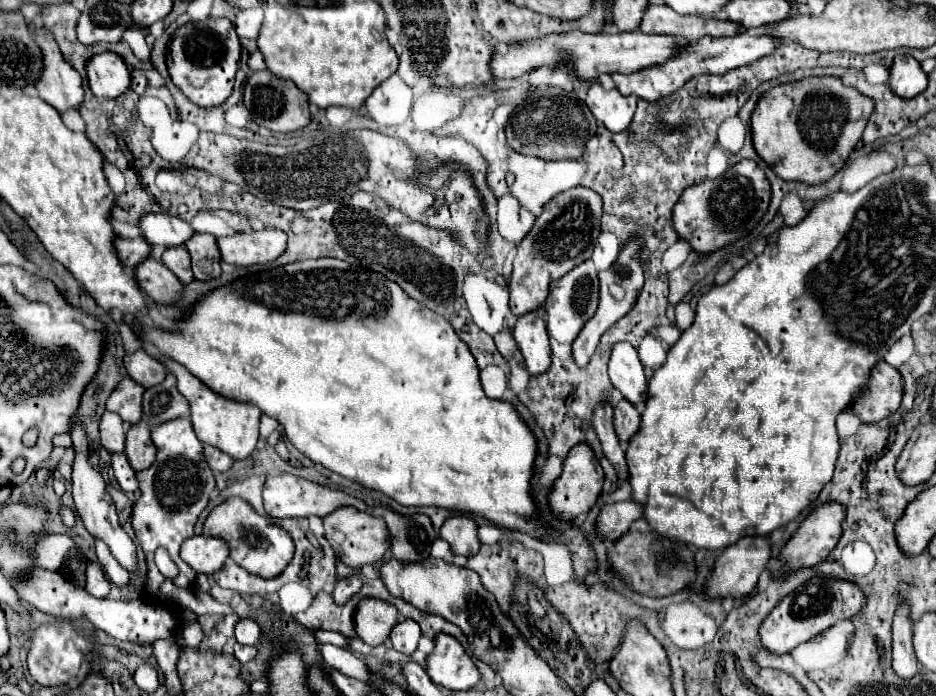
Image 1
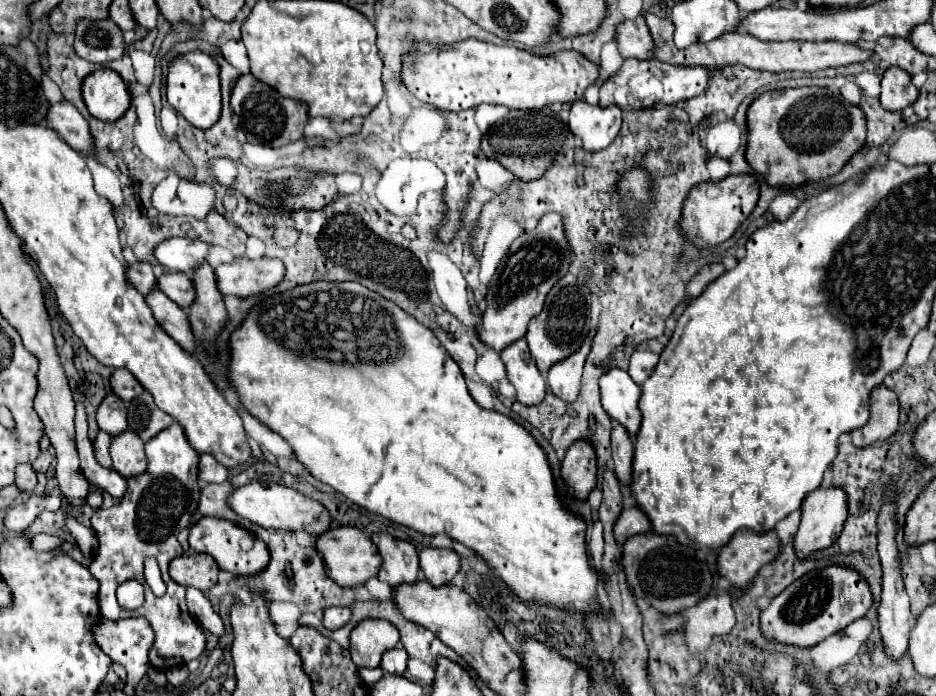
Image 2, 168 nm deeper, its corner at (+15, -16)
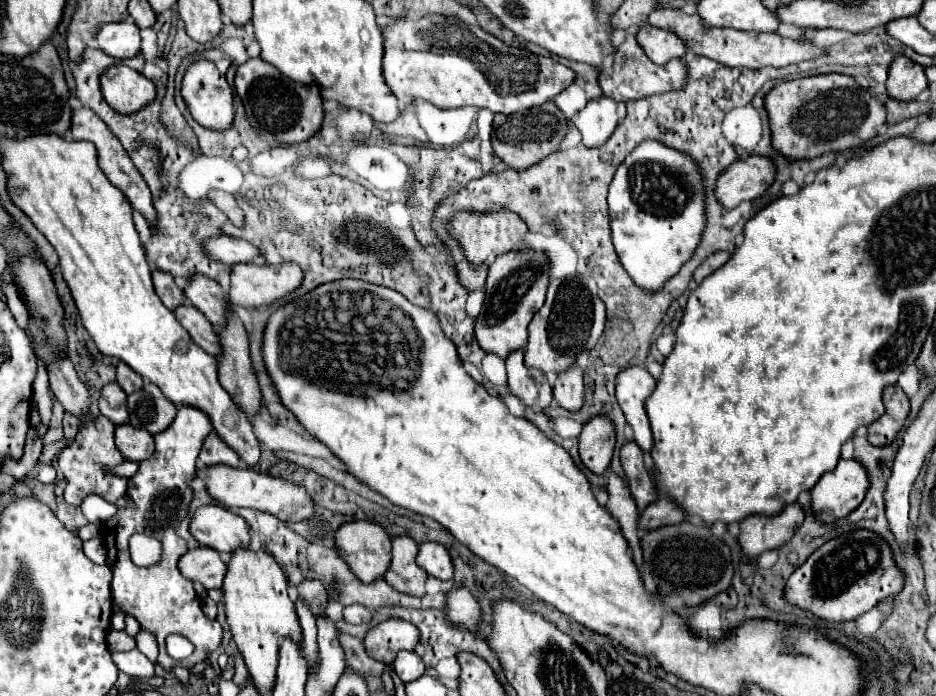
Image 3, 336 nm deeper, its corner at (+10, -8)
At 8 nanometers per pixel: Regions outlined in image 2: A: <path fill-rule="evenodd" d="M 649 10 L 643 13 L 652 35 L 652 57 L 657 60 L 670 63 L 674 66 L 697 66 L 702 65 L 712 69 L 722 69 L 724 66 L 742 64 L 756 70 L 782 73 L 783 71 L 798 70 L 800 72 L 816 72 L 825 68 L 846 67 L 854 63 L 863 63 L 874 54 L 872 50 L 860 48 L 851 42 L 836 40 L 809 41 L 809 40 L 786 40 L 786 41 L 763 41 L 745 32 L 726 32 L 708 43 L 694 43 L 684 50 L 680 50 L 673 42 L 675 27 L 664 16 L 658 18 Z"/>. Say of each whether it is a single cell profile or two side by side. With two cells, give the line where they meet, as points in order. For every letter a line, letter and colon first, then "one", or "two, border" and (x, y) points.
A: one

